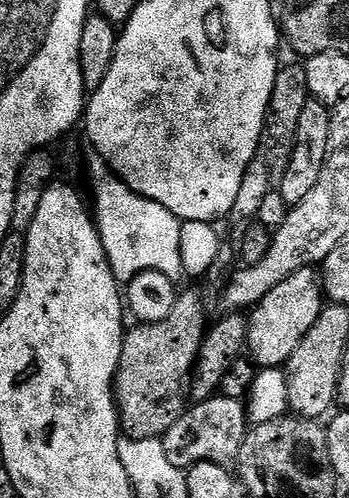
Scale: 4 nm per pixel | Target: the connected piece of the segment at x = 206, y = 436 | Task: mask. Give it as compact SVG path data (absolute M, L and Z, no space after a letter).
M216 395L208 401L192 404L187 412L181 415L181 419L177 419L173 427L169 427L161 440L169 463L173 463L173 467L178 469L186 471L202 461L231 467L239 460L239 452L248 432L246 404L237 399Z

